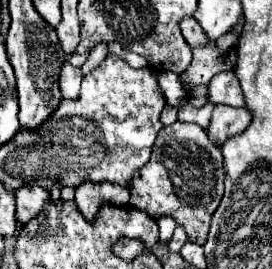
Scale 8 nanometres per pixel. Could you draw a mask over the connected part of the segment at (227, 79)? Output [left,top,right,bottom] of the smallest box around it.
[207,70,245,108]

